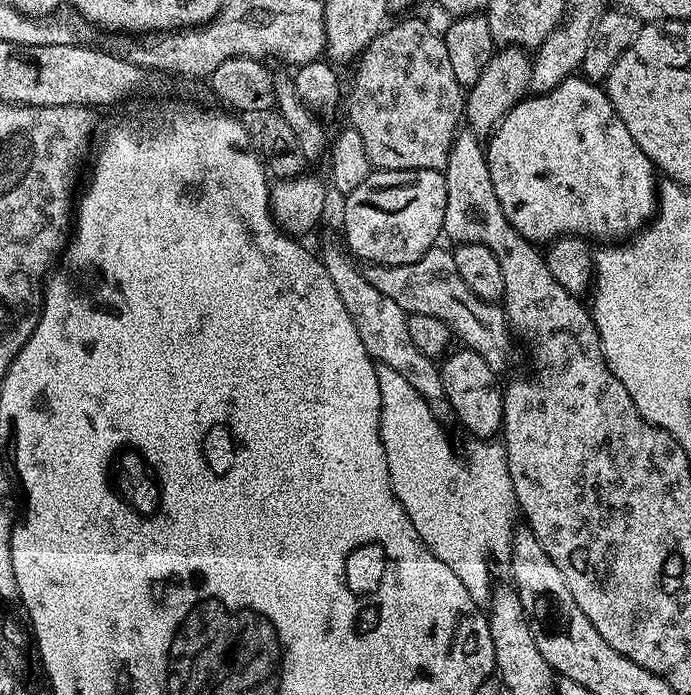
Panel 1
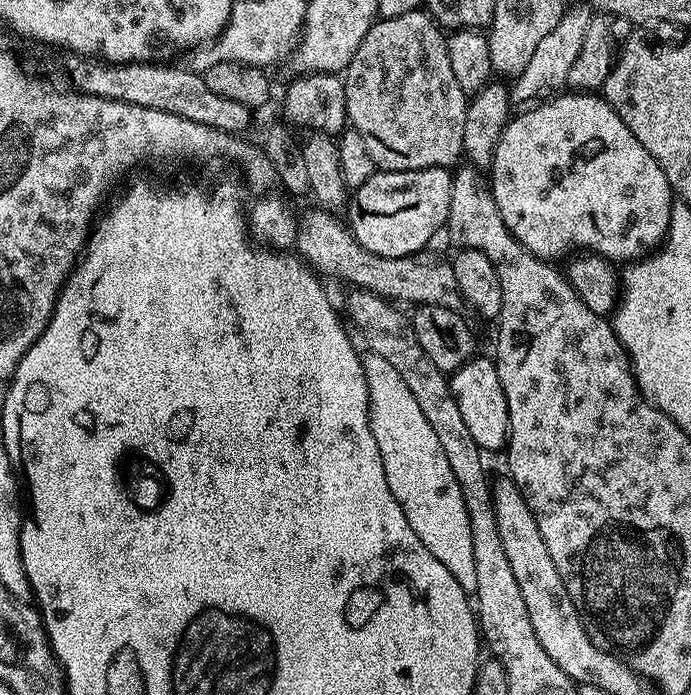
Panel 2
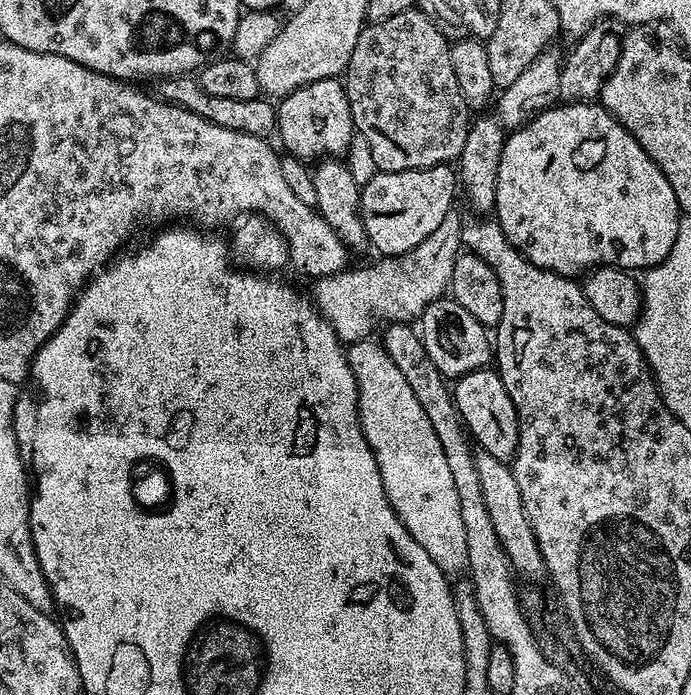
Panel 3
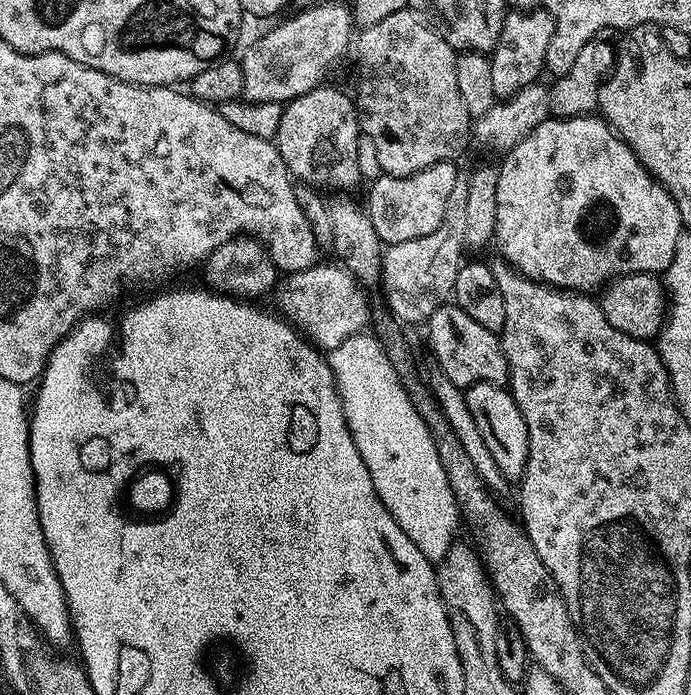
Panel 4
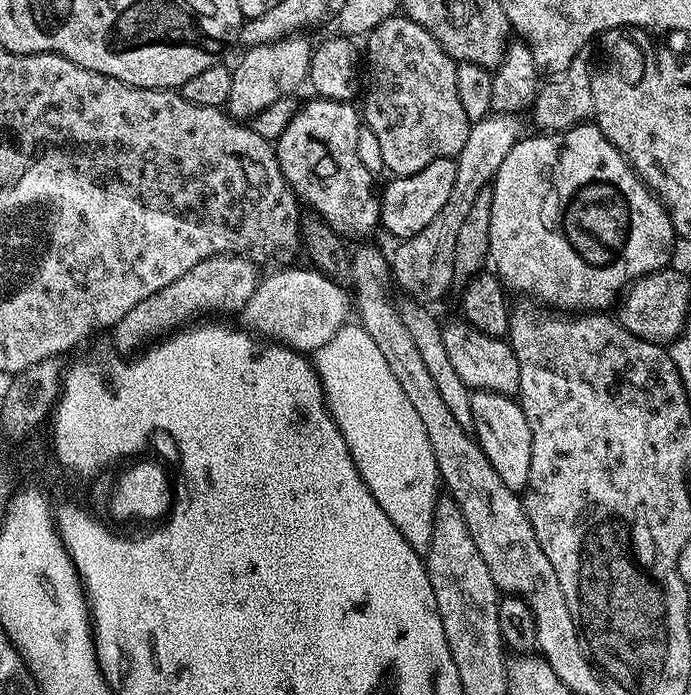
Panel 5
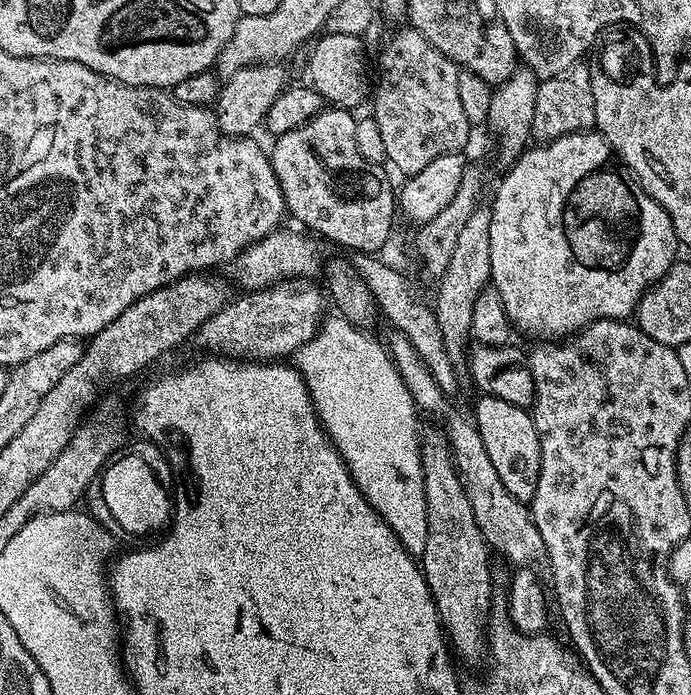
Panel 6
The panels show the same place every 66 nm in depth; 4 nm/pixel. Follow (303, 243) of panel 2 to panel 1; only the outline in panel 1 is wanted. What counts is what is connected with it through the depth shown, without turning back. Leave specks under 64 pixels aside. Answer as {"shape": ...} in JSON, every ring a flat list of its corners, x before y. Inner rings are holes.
{"shape":[[433,246,427,248,418,258,418,262,410,262,402,266,389,264,368,264,363,269,364,277,371,282,374,290,382,290,386,298,394,298,398,306,409,314,430,314,451,329,453,337,463,347,473,348,497,374,503,373,508,359,512,356,512,339,514,333,508,323,508,315,499,303,478,298,466,282,462,282,462,274,458,274,458,266,454,266,454,258,446,247]]}

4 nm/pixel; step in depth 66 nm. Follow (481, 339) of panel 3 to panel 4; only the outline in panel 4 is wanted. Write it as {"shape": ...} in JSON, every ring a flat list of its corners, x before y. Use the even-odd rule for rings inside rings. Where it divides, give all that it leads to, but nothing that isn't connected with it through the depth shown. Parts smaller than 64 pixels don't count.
{"shape":[[455,302,443,304,426,322,428,342,432,346,432,354,436,358,438,370,454,382,454,386,467,390,471,384,481,384,482,381,507,385,508,363,506,354,500,345,497,333,486,330,486,326,478,326,466,310,462,310]]}

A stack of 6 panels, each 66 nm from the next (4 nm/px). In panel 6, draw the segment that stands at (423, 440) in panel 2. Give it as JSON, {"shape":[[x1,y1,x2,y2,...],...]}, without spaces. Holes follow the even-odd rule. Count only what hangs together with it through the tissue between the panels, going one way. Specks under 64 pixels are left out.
{"shape":[[342,318,335,319,325,319,321,323,320,329,317,330,316,336,310,338,310,342,306,342,297,349,294,353,294,366,299,370,301,378,306,382,312,404,316,408,316,419,320,421,322,427,324,427,324,433,332,439,332,444,338,450,338,454,346,462,346,466,352,475,352,481,356,483,358,490,366,498,366,502,370,502,372,509,386,521,390,526,390,530,394,530,398,542,402,542,402,546,410,555,419,558,426,550,426,486,424,485,424,470,422,468,422,458,420,457,422,427,420,428,419,422,416,421,416,416,418,417,417,406,410,398,410,390,406,390,406,382,402,382,394,362,389,358,387,347,381,341,379,344,372,337,372,334,367,331,355,328,354,325]]}

